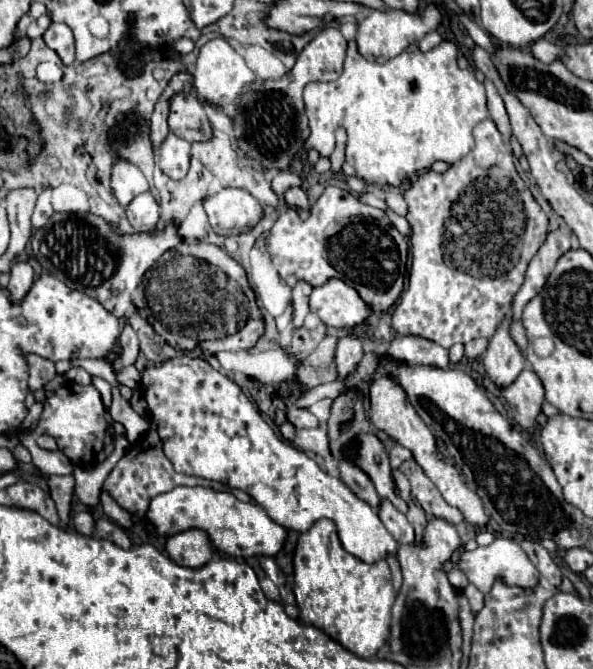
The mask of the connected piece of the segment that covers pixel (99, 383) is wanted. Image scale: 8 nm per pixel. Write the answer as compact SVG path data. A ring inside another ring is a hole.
M93 377L93 385L95 385L95 389L99 391L99 395L101 395L101 399L103 399L103 405L109 409L109 407L111 407L111 385L109 385L107 381L99 379L99 377Z

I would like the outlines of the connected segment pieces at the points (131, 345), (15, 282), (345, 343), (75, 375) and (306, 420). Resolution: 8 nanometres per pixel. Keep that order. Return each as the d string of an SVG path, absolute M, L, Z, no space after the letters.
M125 323L121 335L119 335L119 357L113 363L113 369L121 369L127 365L133 365L139 355L139 339L137 333L131 329L129 323Z
M13 261L11 265L11 279L9 279L9 293L13 297L13 301L21 301L25 297L25 291L29 291L29 287L33 285L33 269L27 261Z
M345 335L339 339L337 349L335 349L335 363L337 363L339 379L345 379L349 373L357 369L361 355L363 355L363 347L357 335Z
M71 367L67 371L65 379L71 381L71 383L79 383L79 385L89 385L91 383L91 375L85 369L81 369L81 367Z
M293 407L293 409L287 411L287 419L289 419L289 423L293 423L297 429L315 429L315 427L319 427L317 417L315 417L309 409Z

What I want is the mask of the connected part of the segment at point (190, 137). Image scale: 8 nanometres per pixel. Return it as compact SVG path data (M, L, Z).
M175 93L169 99L169 129L187 141L207 141L211 125L205 115L205 103L193 93Z

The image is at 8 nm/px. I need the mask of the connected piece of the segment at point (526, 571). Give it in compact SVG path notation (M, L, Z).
M497 537L491 545L487 547L477 547L475 551L467 551L459 559L459 569L467 575L467 579L481 591L489 593L493 583L499 579L507 587L523 587L523 589L533 589L539 583L539 569L529 561L527 553L521 549L521 545L513 539L503 539Z

